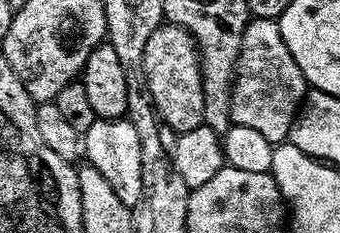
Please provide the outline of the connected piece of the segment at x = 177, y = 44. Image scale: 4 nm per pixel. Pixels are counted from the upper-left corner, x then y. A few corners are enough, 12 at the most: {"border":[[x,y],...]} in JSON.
{"border":[[159,25],[143,66],[155,110],[176,134],[203,124],[199,51]]}

